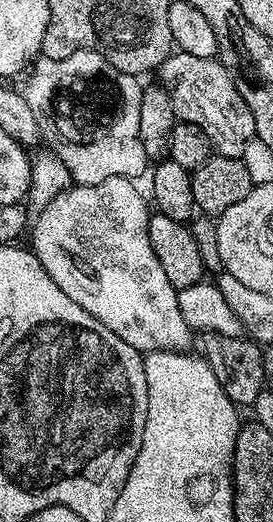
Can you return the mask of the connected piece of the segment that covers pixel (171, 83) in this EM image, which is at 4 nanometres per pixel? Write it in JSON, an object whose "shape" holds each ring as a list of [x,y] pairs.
{"shape":[[[175,50],[158,66],[157,82],[166,88],[175,116],[183,123],[196,125],[208,137],[217,154],[241,159],[244,145],[255,138],[252,109],[236,93],[236,85],[217,58],[192,57],[192,53]]]}

